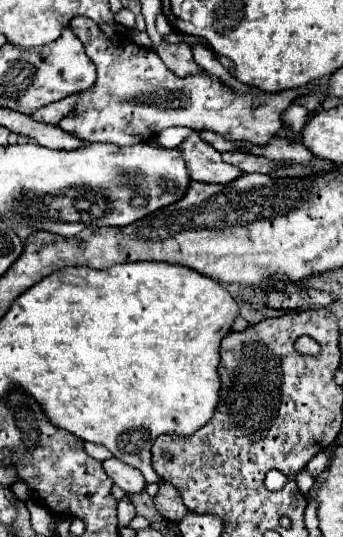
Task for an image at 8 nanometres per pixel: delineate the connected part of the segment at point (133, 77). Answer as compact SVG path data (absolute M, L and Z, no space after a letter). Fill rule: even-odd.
M84 16L72 18L70 26L76 32L76 36L84 42L84 48L86 48L86 54L90 56L90 60L96 64L98 80L90 90L86 90L80 96L76 110L70 116L62 118L58 126L88 142L112 142L118 146L132 146L132 144L140 144L140 142L154 138L158 132L162 132L166 128L188 126L188 128L198 128L198 130L212 130L216 134L228 136L230 140L250 140L252 144L266 144L276 134L276 130L282 126L280 114L298 96L302 96L302 90L286 90L286 92L278 92L278 94L258 94L258 96L244 94L244 92L232 92L216 76L212 76L208 72L188 76L188 78L178 78L164 66L164 62L160 60L160 56L156 52L134 44L124 34L106 38L102 34L102 30Z

